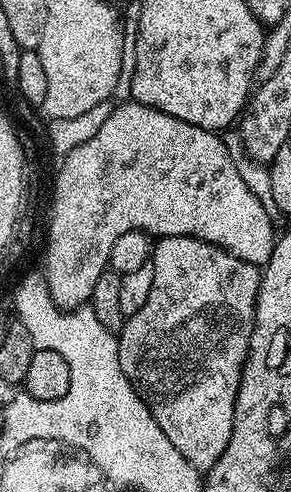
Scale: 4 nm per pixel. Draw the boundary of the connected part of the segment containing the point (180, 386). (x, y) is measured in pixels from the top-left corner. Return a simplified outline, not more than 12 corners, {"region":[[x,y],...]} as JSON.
{"region":[[156,239],[121,370],[206,474],[233,434],[261,272]]}

